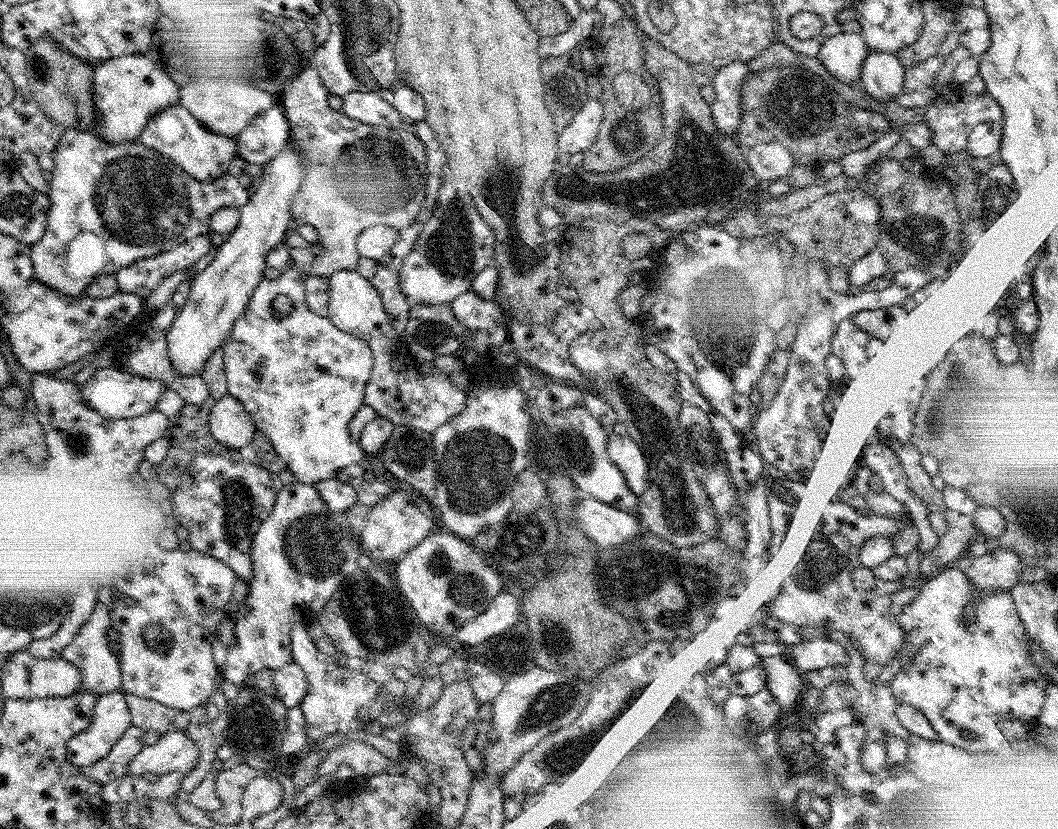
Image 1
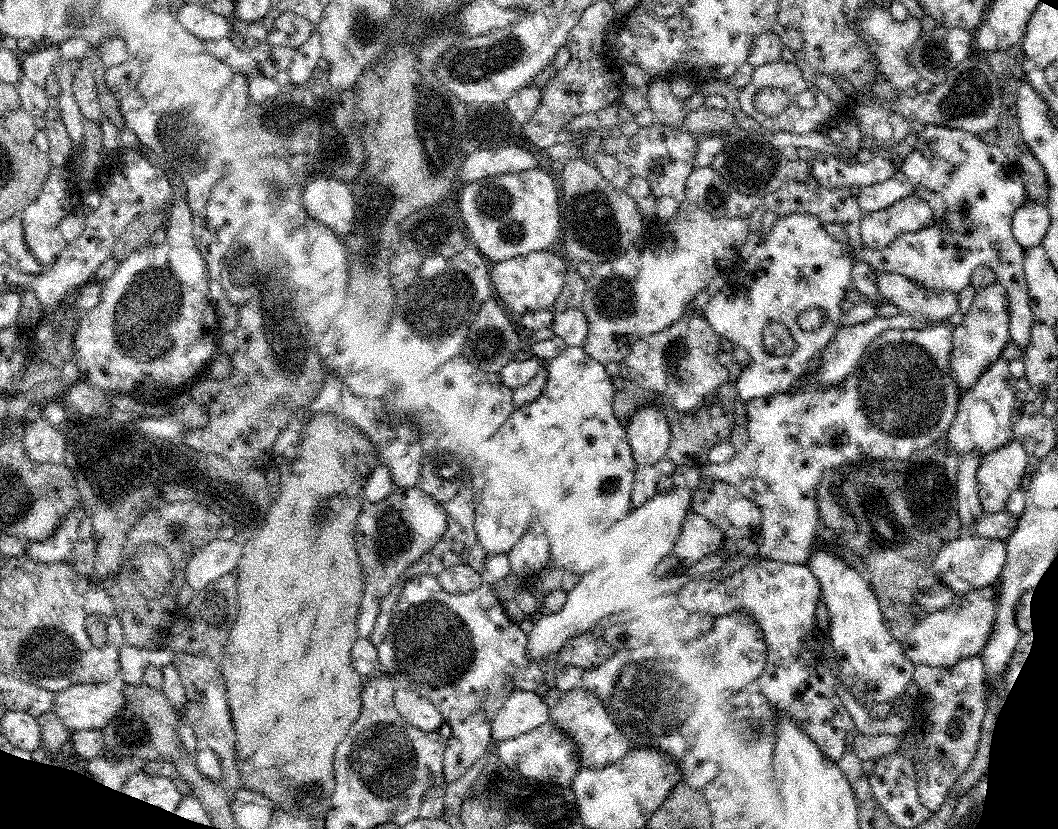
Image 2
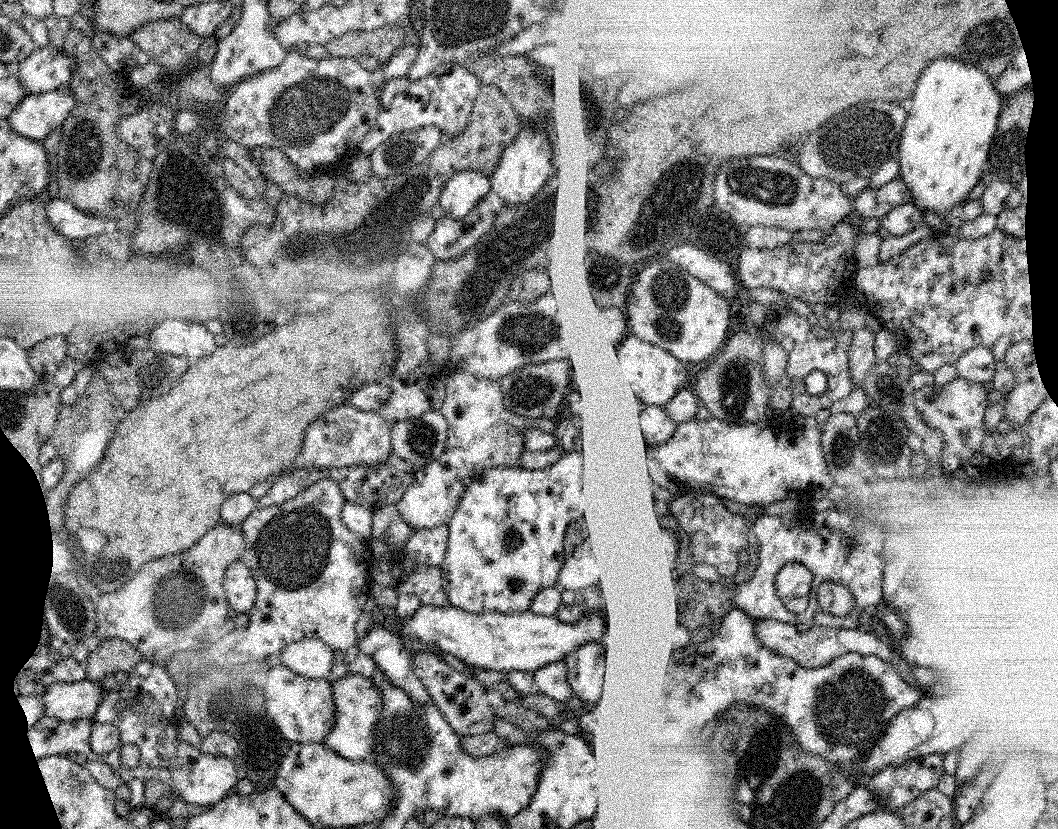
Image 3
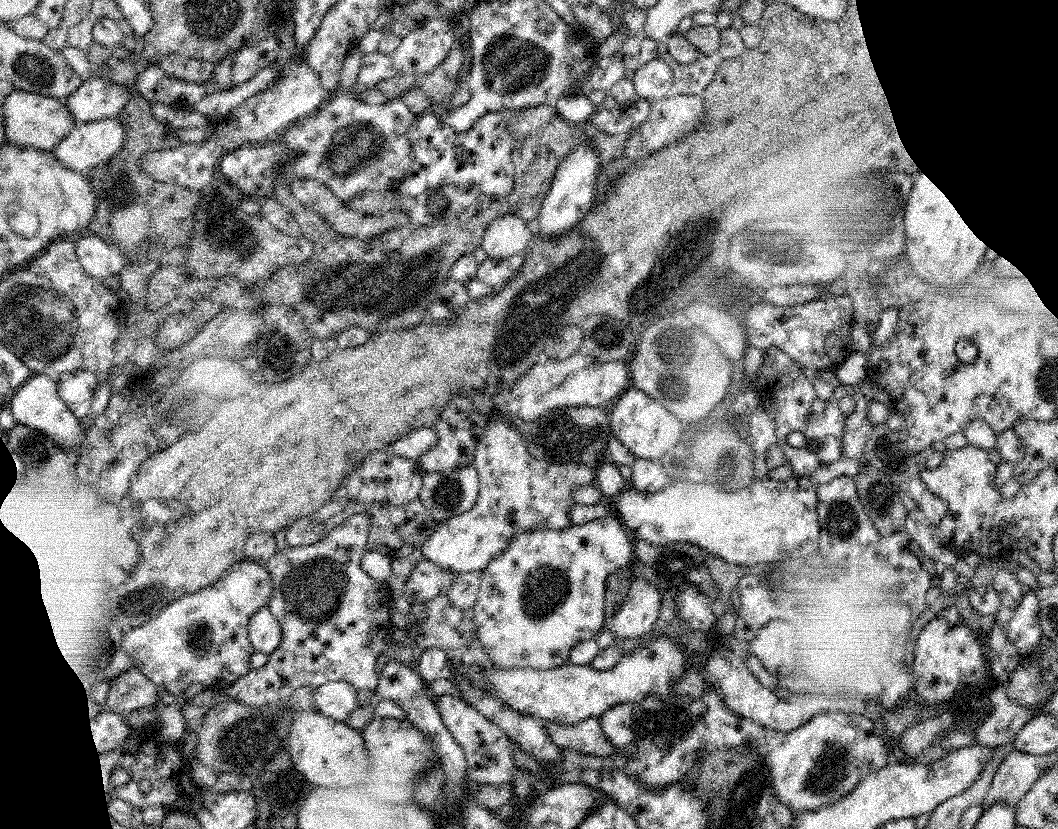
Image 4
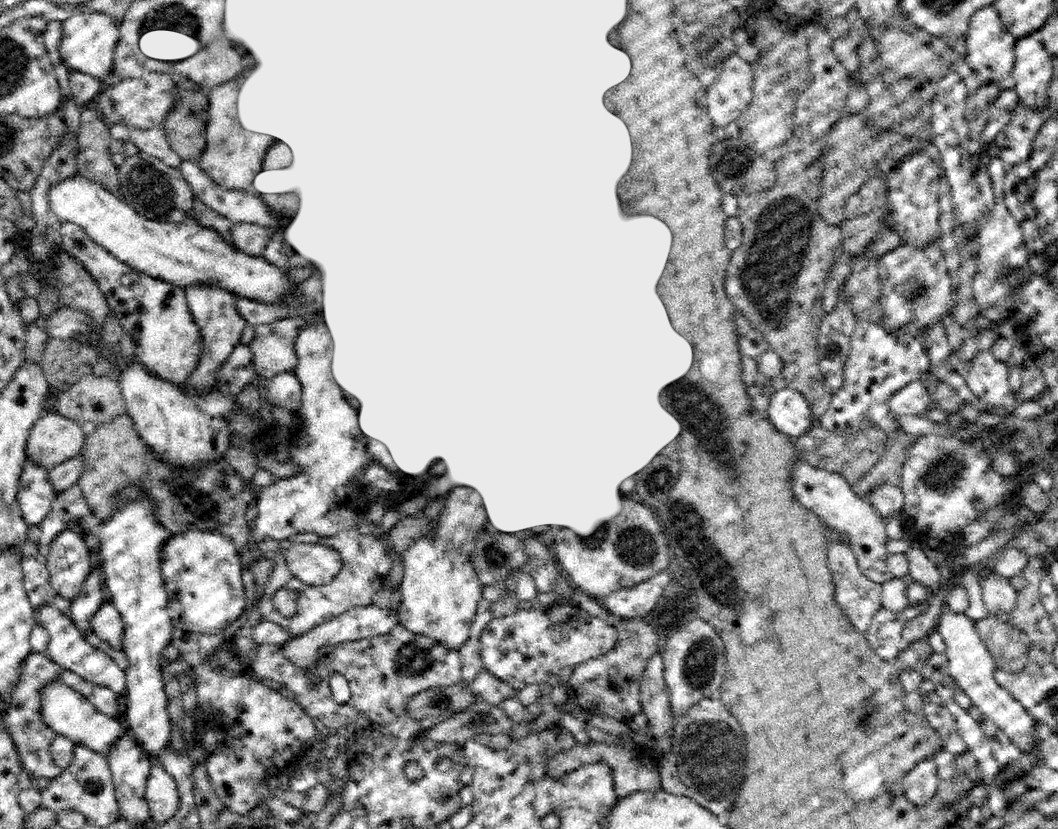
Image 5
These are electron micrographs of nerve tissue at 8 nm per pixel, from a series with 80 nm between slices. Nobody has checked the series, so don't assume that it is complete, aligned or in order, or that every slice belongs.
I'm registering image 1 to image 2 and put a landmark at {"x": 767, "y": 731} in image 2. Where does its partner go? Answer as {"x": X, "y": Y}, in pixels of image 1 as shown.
{"x": 0, "y": 209}

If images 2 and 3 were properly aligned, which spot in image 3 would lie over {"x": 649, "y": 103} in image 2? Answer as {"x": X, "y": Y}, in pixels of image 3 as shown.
{"x": 852, "y": 328}

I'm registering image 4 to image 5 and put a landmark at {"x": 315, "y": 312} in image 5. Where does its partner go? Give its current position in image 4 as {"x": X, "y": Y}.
{"x": 539, "y": 715}

